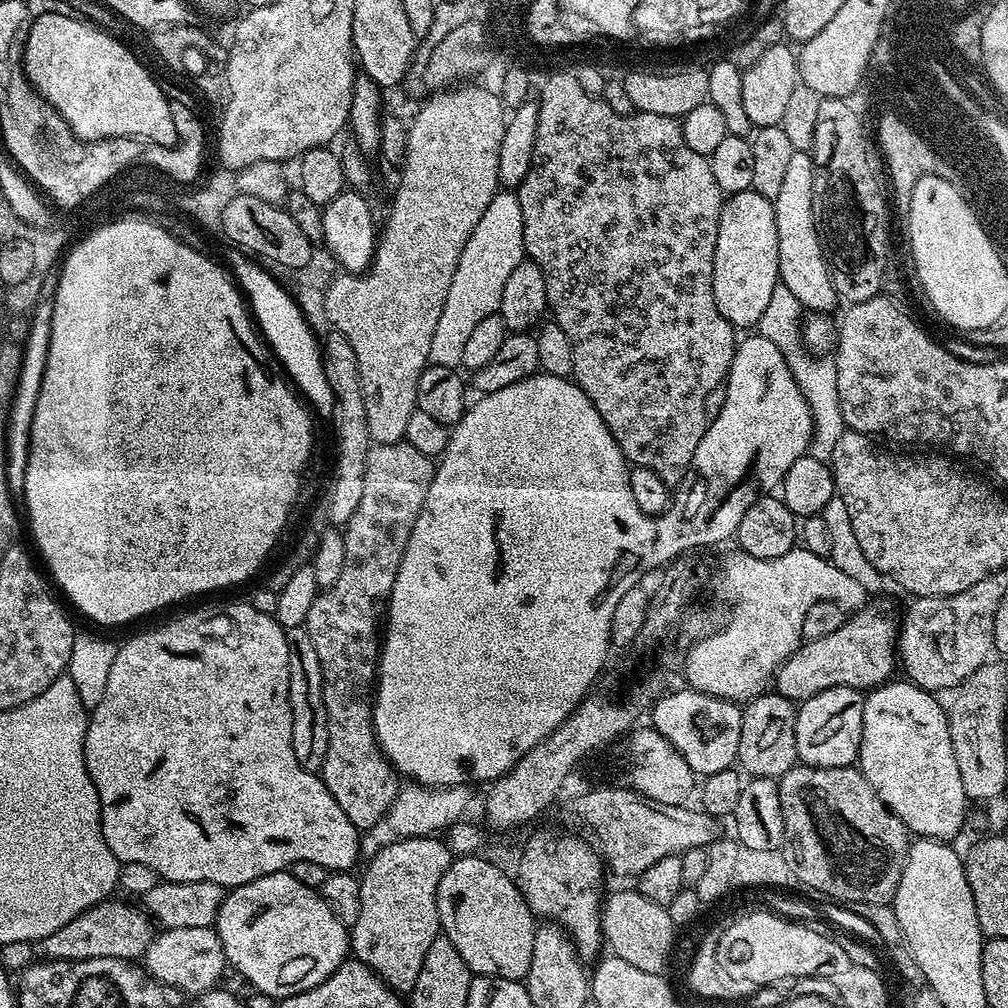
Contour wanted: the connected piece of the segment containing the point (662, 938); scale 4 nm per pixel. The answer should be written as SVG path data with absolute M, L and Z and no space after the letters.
M638 890L616 892L607 897L602 908L602 940L610 947L611 955L646 970L646 974L661 974L668 964L668 955L672 952L672 939L678 932L677 925L672 923L667 907L658 902L650 902Z

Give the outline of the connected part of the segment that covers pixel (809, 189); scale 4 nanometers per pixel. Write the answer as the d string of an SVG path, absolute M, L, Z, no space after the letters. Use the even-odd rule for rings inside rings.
M795 152L790 158L778 198L774 202L774 214L778 226L778 266L780 283L790 290L800 303L801 309L812 314L828 314L838 304L836 287L824 260L820 235L814 218L814 170L812 157L807 152Z

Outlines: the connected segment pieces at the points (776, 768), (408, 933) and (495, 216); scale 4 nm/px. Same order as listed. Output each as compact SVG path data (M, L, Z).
M775 690L764 692L747 701L742 708L742 735L738 738L739 767L749 777L770 776L779 778L797 767L796 713L797 705Z
M439 835L406 836L391 842L393 844L386 845L360 876L362 910L358 913L358 922L350 925L350 952L355 959L373 968L395 992L408 994L414 982L418 982L418 970L422 970L430 942L442 932L436 895L442 876L452 865L454 853Z
M500 190L486 206L486 214L478 218L474 234L466 238L446 302L442 306L442 318L438 318L438 330L434 330L434 342L430 342L429 364L456 368L462 358L462 350L471 332L482 318L490 318L500 311L502 290L506 290L506 278L525 259L524 235L522 234L522 206L515 191Z

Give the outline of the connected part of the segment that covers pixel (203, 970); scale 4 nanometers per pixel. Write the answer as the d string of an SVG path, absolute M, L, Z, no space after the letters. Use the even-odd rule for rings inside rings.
M186 926L161 931L153 935L150 946L144 952L142 967L153 980L174 986L185 994L213 991L219 985L216 983L224 968L226 972L222 938L218 938L215 927Z

